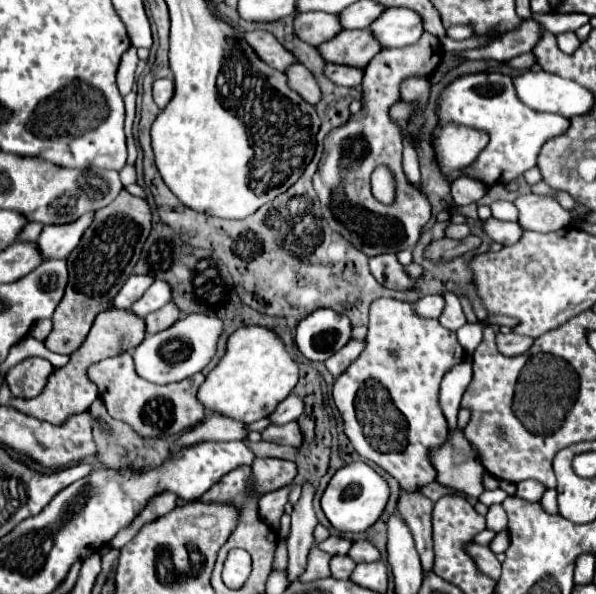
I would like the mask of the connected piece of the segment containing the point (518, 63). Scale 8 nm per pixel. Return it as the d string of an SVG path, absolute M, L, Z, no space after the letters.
M527 52L527 54L523 54L523 56L517 56L517 58L509 60L507 66L509 66L509 68L515 68L515 70L529 70L529 66L531 66L533 62L535 62L535 56L533 56L531 52Z

